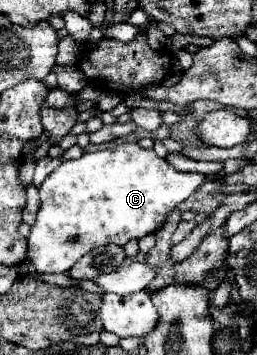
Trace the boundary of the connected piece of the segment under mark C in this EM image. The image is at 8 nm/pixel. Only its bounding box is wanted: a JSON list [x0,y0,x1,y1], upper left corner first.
[27,143,207,273]

